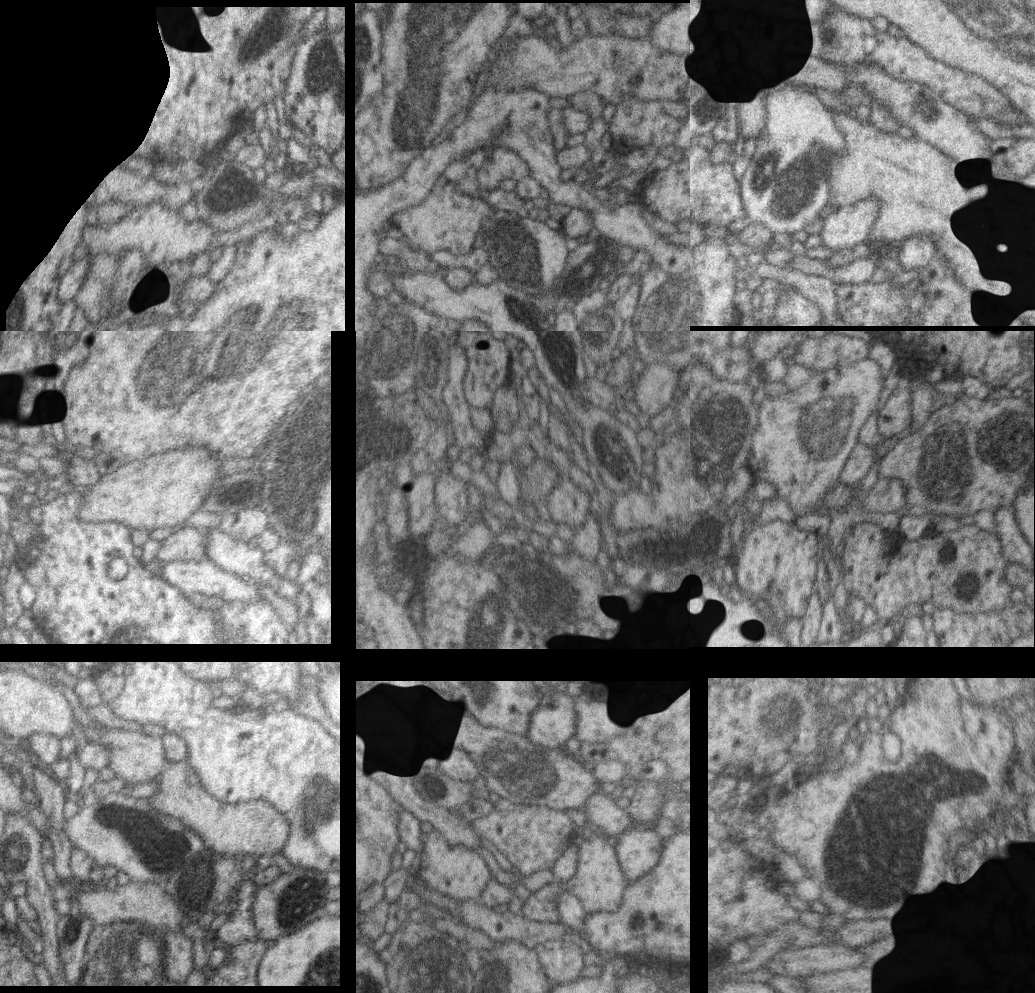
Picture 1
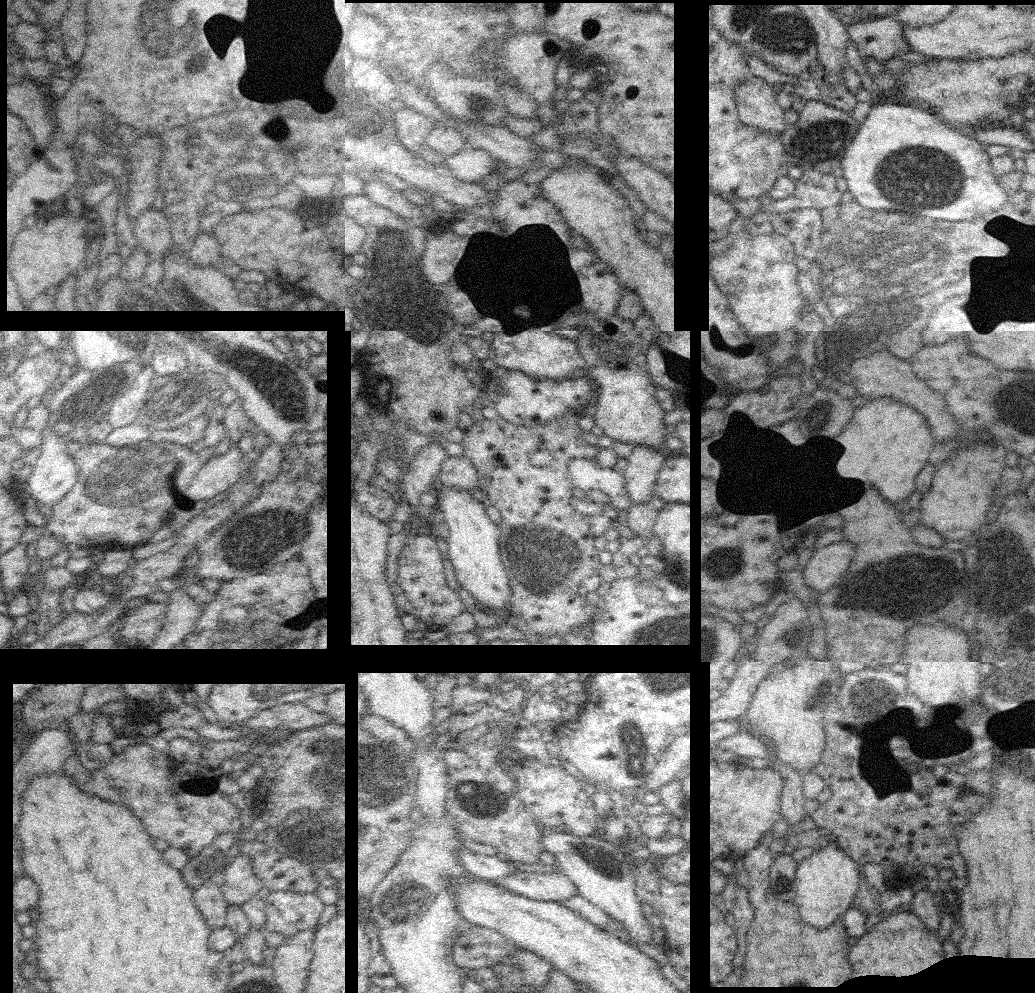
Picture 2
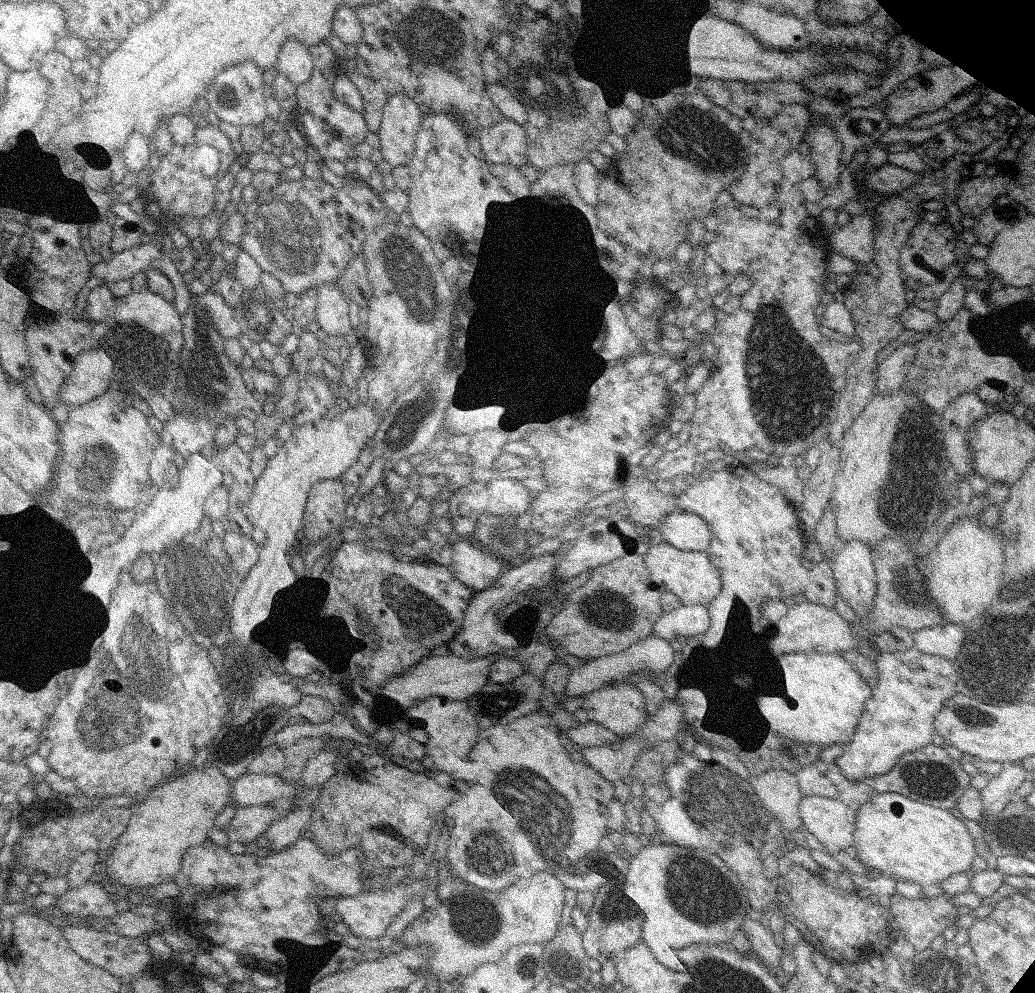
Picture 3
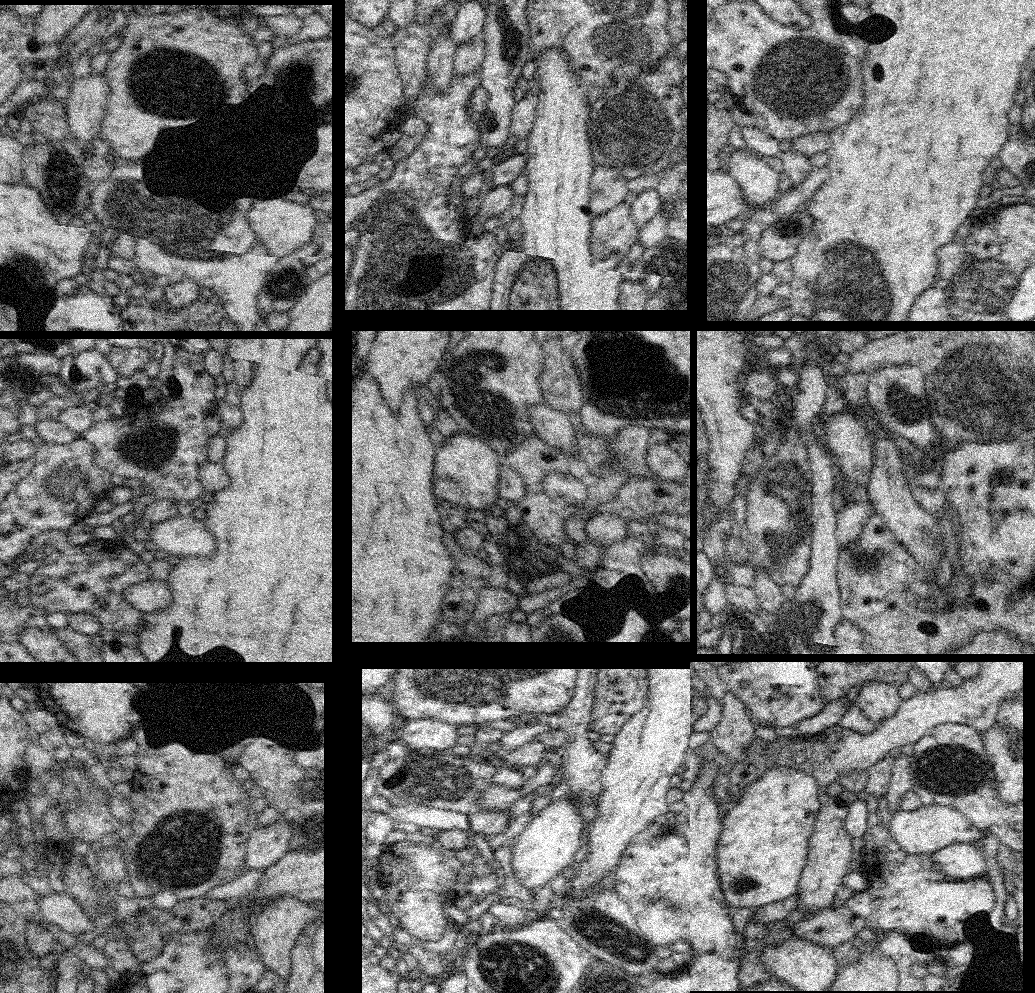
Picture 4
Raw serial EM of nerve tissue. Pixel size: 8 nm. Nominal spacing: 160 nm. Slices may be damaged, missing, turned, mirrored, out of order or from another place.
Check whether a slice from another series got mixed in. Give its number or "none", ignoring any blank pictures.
none

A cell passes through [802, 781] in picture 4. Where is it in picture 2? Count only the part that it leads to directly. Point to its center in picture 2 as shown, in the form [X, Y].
[885, 445]

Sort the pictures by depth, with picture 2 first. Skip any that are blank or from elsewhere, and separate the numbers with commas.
2, 1, 3, 4

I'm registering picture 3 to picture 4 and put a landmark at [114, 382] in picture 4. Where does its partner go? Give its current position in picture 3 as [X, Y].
[197, 289]

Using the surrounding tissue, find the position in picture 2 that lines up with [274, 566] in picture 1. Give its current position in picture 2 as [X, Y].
[416, 99]

